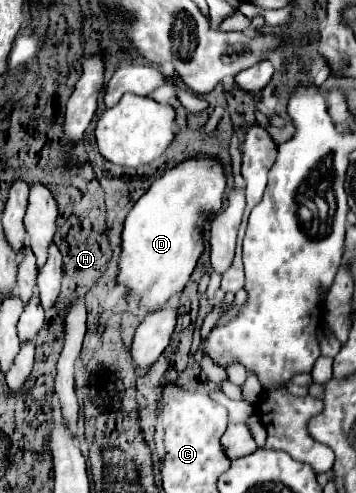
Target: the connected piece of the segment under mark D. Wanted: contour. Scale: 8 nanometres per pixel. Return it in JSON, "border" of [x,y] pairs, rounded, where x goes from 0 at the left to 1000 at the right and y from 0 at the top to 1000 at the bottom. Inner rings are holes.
{"border":[[[553,312],[469,345],[379,410],[346,462],[329,576],[351,576],[368,596],[396,596],[407,629],[452,625],[475,600],[503,600],[520,584],[570,515],[570,458],[598,430],[621,426],[632,385],[626,333],[593,312]]]}

